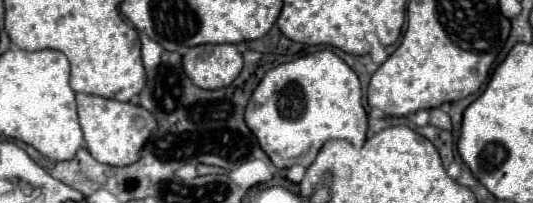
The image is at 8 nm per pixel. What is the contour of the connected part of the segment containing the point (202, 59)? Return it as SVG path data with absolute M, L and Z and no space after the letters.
M202 44L188 48L182 58L186 76L204 90L218 90L240 74L242 56L234 44Z

